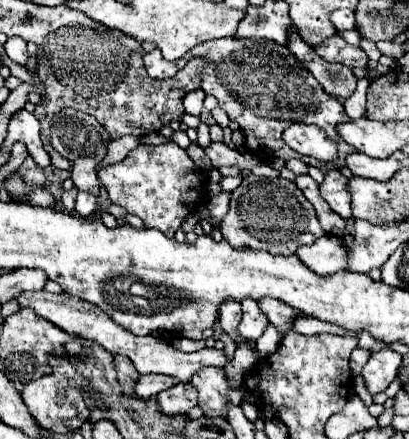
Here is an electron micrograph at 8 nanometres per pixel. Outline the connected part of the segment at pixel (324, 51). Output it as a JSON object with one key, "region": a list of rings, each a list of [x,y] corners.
{"region":[[[330,36],[326,42],[322,42],[322,46],[316,46],[314,50],[324,60],[328,60],[328,62],[340,62],[340,64],[350,66],[350,68],[368,66],[368,62],[370,62],[368,56],[366,56],[366,52],[362,48],[344,42],[340,36]]]}

